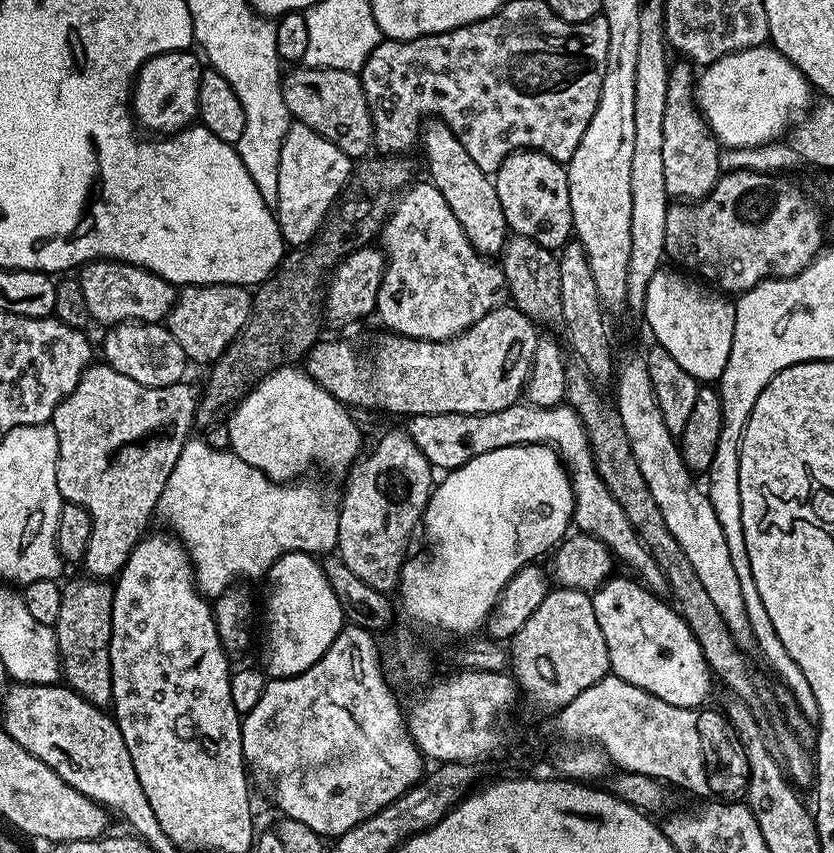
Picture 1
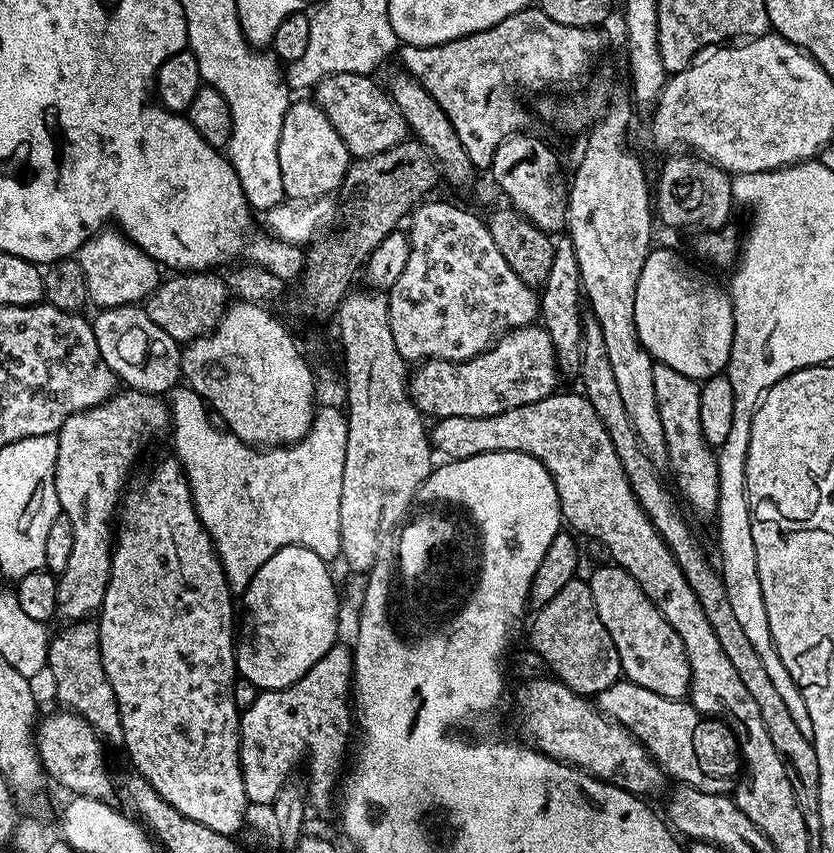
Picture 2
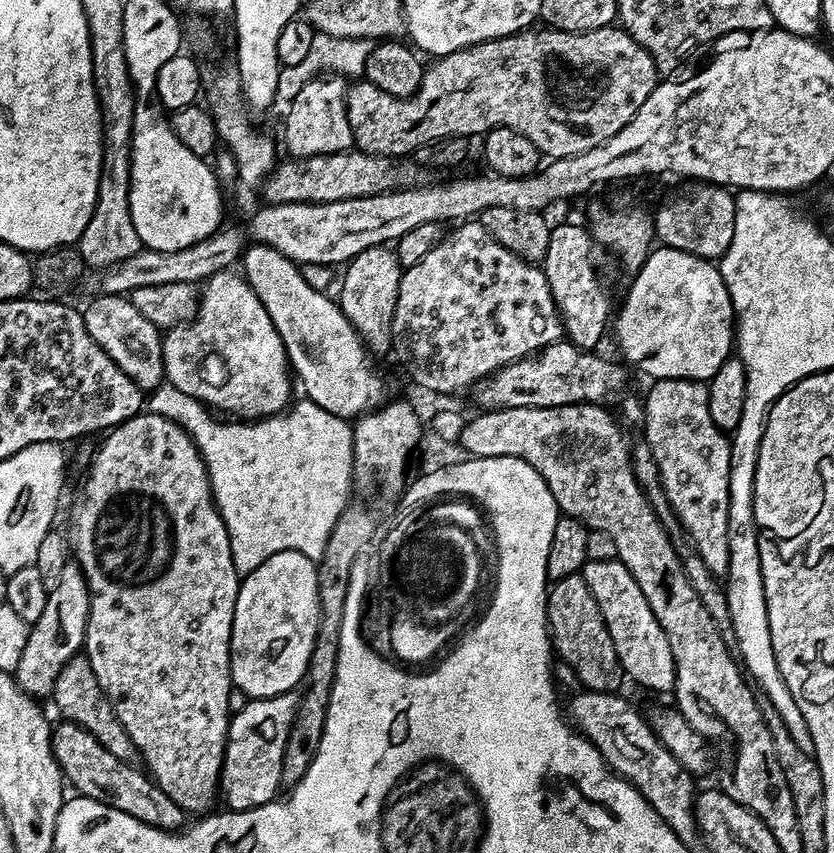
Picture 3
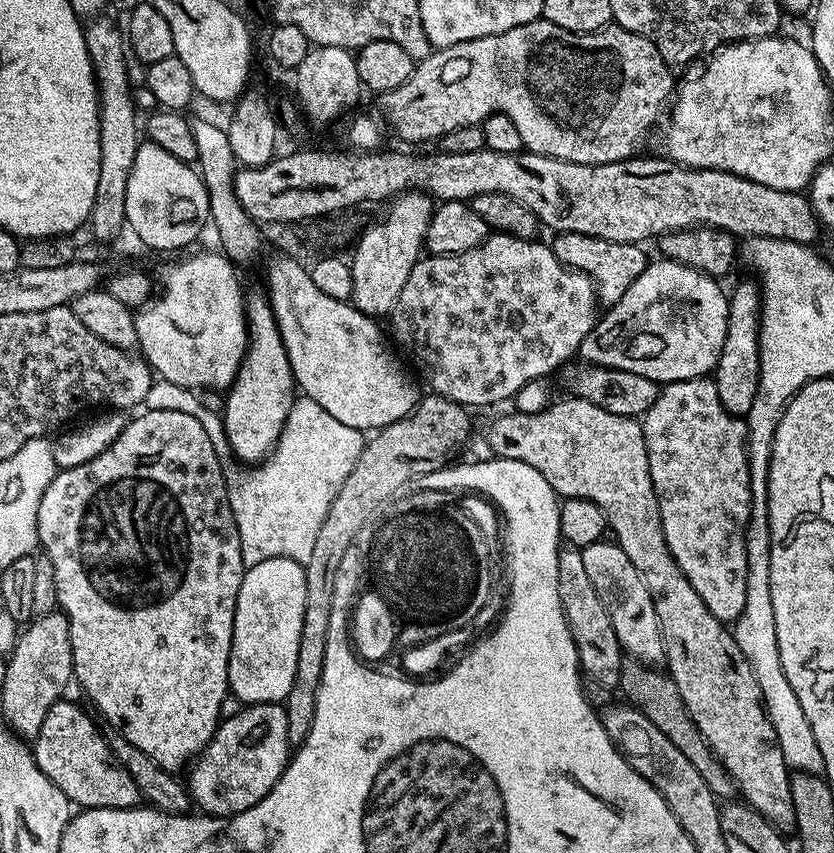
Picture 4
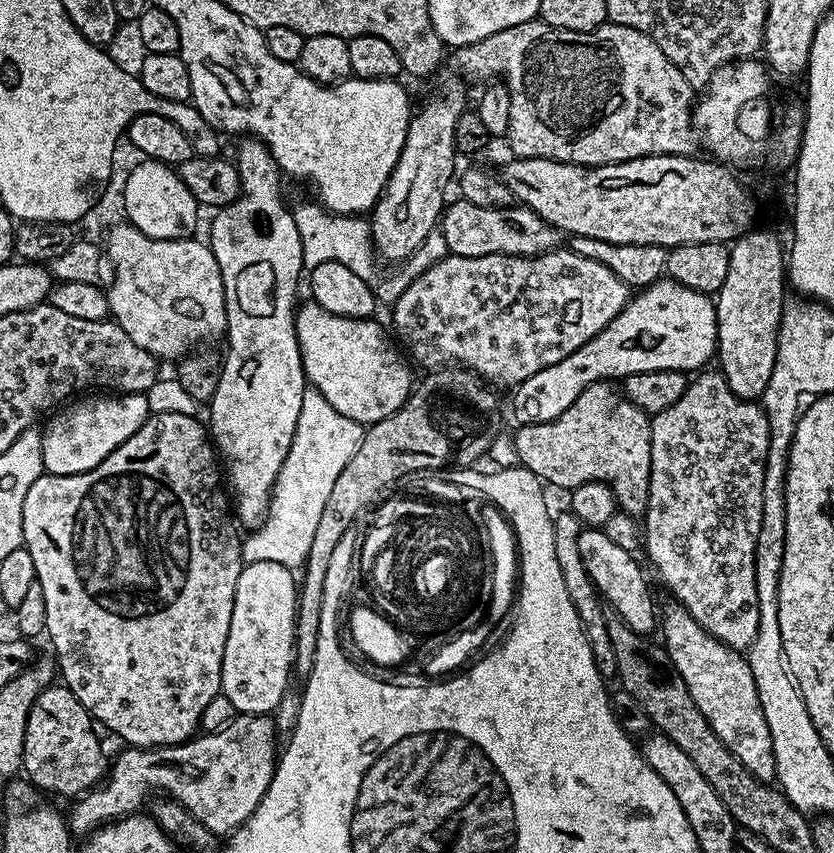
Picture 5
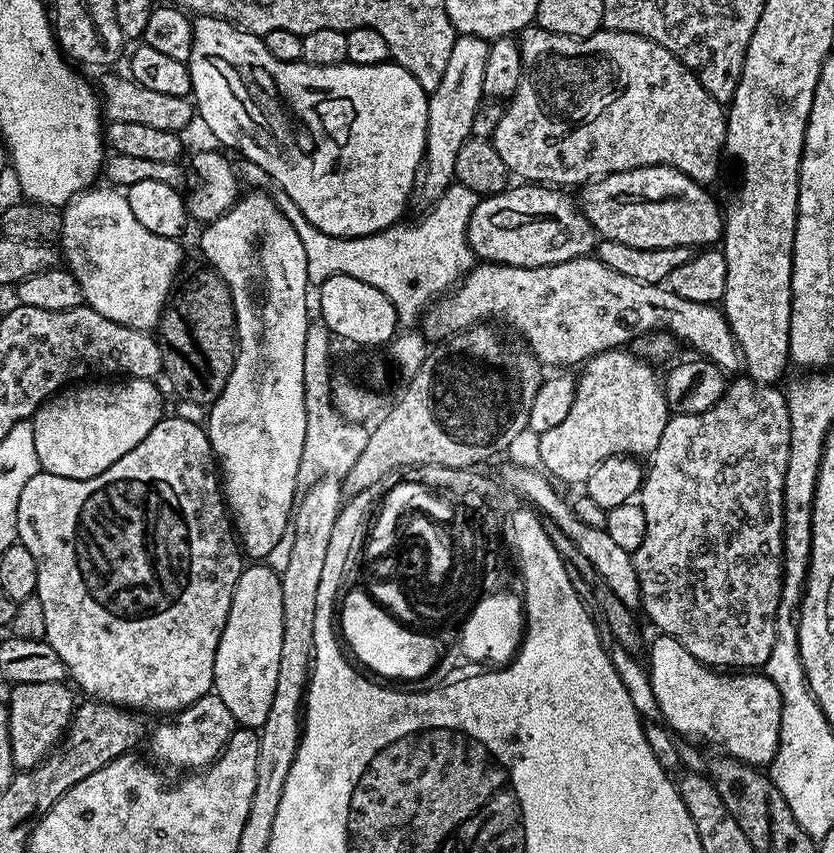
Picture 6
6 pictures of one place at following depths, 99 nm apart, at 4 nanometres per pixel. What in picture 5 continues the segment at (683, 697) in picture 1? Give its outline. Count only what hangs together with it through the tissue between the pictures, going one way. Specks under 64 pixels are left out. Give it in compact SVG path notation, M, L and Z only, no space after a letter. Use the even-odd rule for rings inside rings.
M588 528L581 531L578 538L578 554L582 554L582 566L586 566L586 574L590 574L590 578L594 582L597 592L600 593L603 601L614 610L618 610L618 614L622 618L622 622L626 622L626 626L630 626L630 630L635 632L643 632L652 634L658 628L658 608L656 612L656 604L652 601L652 592L648 589L648 580L644 577L644 572L640 569L640 564L635 559L633 553L627 552L618 546L613 539L608 538L604 531L599 528Z

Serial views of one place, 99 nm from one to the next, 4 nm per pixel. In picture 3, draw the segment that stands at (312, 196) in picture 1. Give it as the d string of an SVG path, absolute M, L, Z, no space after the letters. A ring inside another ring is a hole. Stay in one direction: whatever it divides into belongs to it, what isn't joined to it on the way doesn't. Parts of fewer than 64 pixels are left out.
M319 75L306 82L293 100L286 104L288 113L284 116L284 144L288 147L287 155L292 158L301 156L325 156L335 152L347 152L353 147L353 134L347 120L345 104L346 80L342 75Z

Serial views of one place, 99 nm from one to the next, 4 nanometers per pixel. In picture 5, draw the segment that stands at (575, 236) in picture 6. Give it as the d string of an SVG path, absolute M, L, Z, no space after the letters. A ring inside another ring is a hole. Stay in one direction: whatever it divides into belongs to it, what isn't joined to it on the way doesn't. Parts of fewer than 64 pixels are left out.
M462 198L456 200L445 207L440 223L448 251L453 256L482 257L484 254L496 253L537 256L543 252L553 251L559 245L559 229L553 228L529 208L490 208L476 206Z

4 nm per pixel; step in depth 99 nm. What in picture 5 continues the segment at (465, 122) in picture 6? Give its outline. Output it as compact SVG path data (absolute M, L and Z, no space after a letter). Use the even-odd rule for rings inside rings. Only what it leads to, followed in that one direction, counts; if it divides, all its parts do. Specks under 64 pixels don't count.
M452 84L441 96L434 97L421 110L419 107L419 110L413 115L406 132L406 142L402 154L390 174L384 193L380 195L380 200L370 213L372 242L381 261L403 262L407 260L424 245L424 240L430 233L437 231L441 217L445 212L446 199L444 200L444 195L448 192L448 183L451 180L453 183L458 172L458 167L456 168L456 160L458 161L456 127L458 126L458 118L465 111L464 88L460 84Z

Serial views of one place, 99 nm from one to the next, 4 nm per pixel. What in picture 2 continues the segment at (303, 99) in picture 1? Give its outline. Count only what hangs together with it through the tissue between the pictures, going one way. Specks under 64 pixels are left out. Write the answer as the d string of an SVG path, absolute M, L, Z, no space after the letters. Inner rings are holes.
M338 73L324 77L312 92L314 102L326 114L342 142L346 143L349 155L355 159L388 150L390 146L407 139L409 133L408 124L402 118L400 109L387 91L373 80L367 74Z

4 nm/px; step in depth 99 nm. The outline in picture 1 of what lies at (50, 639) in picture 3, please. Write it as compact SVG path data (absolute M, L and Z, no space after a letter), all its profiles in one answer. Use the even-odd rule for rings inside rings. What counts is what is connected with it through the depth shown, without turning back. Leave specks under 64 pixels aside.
M93 362L89 364L88 369L82 374L78 386L65 400L58 402L58 406L54 410L50 421L52 428L58 434L58 462L56 463L58 490L60 491L61 501L82 506L88 511L92 519L90 542L82 561L82 568L88 571L85 573L89 577L115 578L119 576L122 566L127 562L132 549L136 547L136 543L149 531L149 529L147 530L148 519L154 516L154 513L159 509L162 490L166 490L166 482L178 462L178 454L182 454L182 446L190 439L191 432L188 431L193 431L194 428L197 403L198 392L195 392L188 385L188 382L171 384L170 386L162 386L161 388L142 386L138 382L134 382L134 378L126 378L126 374L118 374L118 370L114 370L106 362Z

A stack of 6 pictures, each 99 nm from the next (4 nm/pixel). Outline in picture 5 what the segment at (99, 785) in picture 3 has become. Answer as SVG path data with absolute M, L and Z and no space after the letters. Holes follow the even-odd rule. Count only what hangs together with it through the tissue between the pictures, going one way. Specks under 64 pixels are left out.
M49 686L34 698L34 706L30 706L30 718L26 722L26 742L22 750L22 762L24 763L22 772L25 777L37 789L45 788L48 792L57 792L60 796L79 797L81 794L93 789L103 781L109 767L109 757L104 757L104 748L100 745L100 740L96 737L97 725L92 716L74 698L74 694L69 688L63 686Z

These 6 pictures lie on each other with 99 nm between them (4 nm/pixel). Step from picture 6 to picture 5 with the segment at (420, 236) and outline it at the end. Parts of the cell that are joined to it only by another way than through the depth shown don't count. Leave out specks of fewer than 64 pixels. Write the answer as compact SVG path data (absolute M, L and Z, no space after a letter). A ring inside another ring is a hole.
M319 203L295 205L292 217L298 226L298 238L302 238L302 254L305 269L311 269L322 262L340 262L347 269L365 280L375 291L377 301L381 305L391 306L396 299L410 286L416 276L420 276L430 266L434 266L443 256L449 255L444 233L434 231L424 240L424 245L407 260L399 265L400 272L393 276L383 276L380 273L378 253L372 242L372 225L363 215L339 216L337 212L329 212Z

